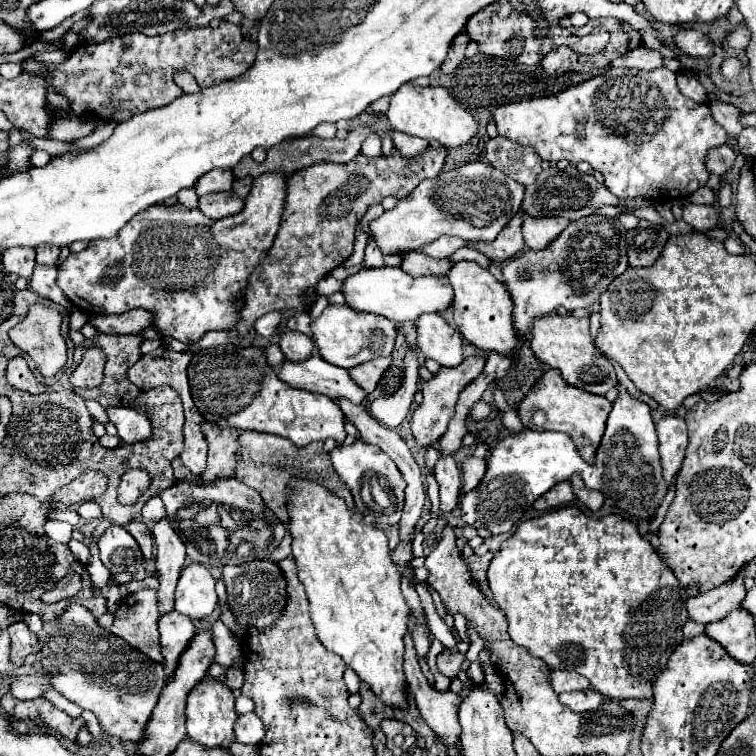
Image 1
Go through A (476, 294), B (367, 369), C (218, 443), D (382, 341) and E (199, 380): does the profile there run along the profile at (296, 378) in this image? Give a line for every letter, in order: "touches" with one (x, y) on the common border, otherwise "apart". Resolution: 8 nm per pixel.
A: apart
B: touches (357, 383)
C: apart
D: touches (330, 363)
E: touches (304, 389)

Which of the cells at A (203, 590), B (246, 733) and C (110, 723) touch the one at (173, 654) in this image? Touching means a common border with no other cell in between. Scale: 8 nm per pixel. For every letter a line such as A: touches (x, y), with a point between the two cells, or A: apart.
A: touches (183, 614)
B: apart
C: touches (164, 672)

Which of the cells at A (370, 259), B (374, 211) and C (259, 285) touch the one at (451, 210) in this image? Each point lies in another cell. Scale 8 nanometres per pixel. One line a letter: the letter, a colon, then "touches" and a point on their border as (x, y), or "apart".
A: touches (378, 247)
B: touches (372, 220)
C: touches (419, 183)

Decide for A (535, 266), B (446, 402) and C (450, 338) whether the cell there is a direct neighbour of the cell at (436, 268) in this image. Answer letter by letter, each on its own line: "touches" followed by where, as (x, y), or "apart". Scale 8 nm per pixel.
A: apart
B: apart
C: apart

